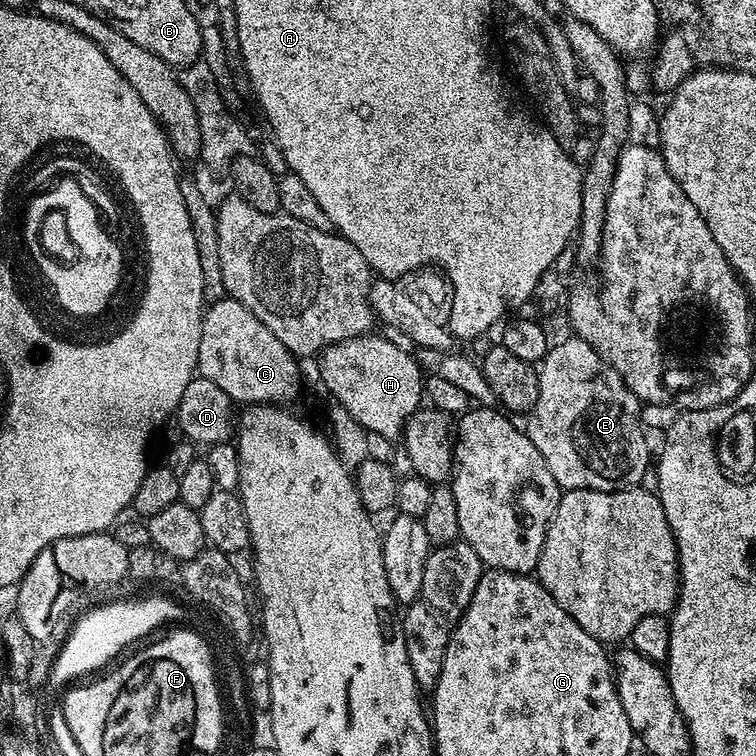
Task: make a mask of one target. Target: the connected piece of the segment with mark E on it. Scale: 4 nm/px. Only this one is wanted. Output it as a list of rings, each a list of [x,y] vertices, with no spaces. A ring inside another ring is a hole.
[[[575,334],[569,335],[569,337],[569,340],[564,340],[561,344],[553,343],[549,347],[548,353],[544,355],[542,363],[539,365],[540,381],[538,382],[538,402],[526,416],[526,420],[528,420],[528,424],[526,423],[526,431],[530,442],[534,442],[534,446],[538,446],[538,454],[542,454],[546,466],[550,466],[550,474],[554,474],[554,482],[558,482],[561,490],[602,490],[603,492],[617,492],[623,488],[635,488],[643,481],[640,479],[647,472],[649,475],[650,472],[648,440],[644,437],[644,424],[640,421],[642,401],[626,386],[626,382],[622,382],[622,378],[618,373],[600,357],[598,350],[594,350],[594,346],[590,346],[590,342],[580,339]]]

